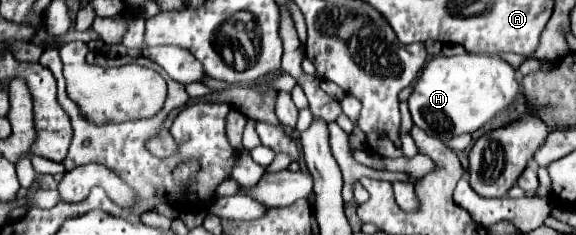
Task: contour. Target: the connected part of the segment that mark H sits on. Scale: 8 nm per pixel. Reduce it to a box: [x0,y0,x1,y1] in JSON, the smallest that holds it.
[408,53,522,141]

